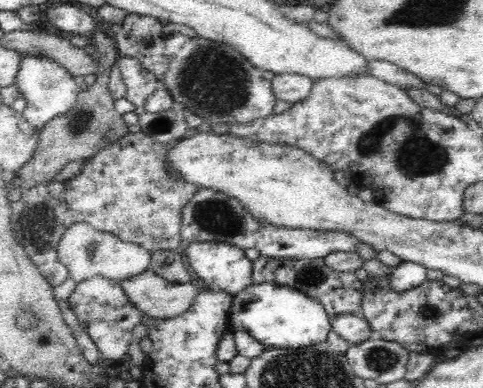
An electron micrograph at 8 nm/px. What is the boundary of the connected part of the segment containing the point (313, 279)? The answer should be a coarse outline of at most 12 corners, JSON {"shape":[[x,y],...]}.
{"shape":[[260,255],[253,284],[288,286],[328,317],[363,317],[362,282],[323,258]]}

